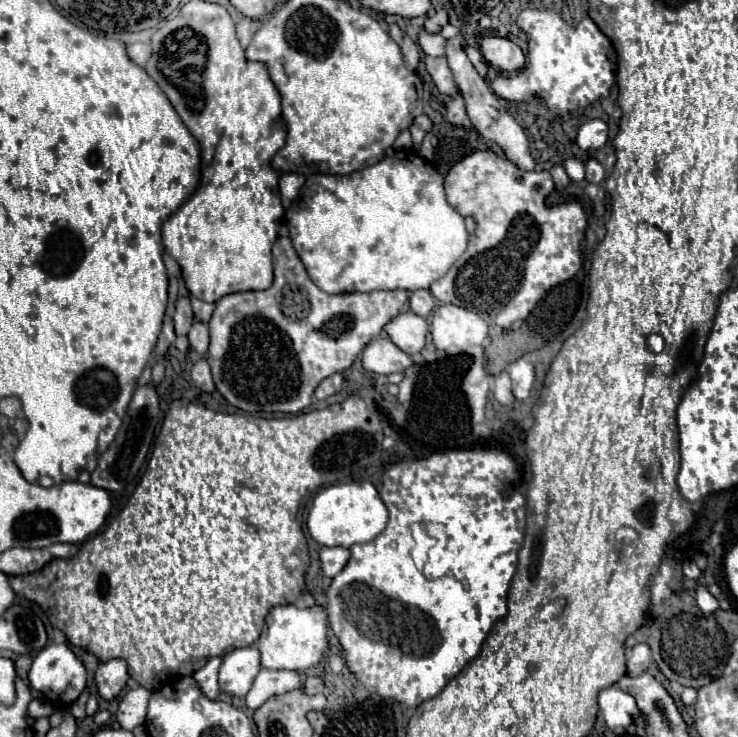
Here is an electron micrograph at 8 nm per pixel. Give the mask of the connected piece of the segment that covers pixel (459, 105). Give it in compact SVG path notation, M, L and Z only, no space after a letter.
M458 94L452 102L446 104L446 120L450 124L462 124L464 118L466 118L466 104L462 94Z

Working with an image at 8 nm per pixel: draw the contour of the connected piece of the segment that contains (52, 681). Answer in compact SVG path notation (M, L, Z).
M48 644L46 648L42 648L42 652L36 654L28 680L30 680L30 688L36 692L38 698L42 698L54 708L64 708L74 704L78 696L86 690L86 668L76 658L76 654L68 644Z

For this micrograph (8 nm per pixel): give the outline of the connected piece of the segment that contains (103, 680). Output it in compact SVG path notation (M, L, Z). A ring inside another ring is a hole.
M122 658L100 662L94 678L96 678L96 686L98 686L100 696L104 700L112 700L126 686L126 680L128 680L126 662Z

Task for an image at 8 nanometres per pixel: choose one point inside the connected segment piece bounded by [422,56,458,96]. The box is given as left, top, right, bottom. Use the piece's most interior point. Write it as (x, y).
(438, 68)

